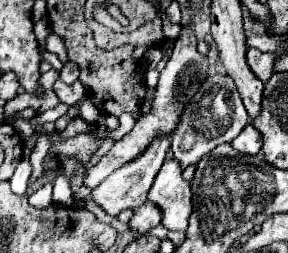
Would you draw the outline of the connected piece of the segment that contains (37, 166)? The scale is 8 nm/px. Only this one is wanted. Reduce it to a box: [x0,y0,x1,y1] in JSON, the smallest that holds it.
[28,126,49,187]

